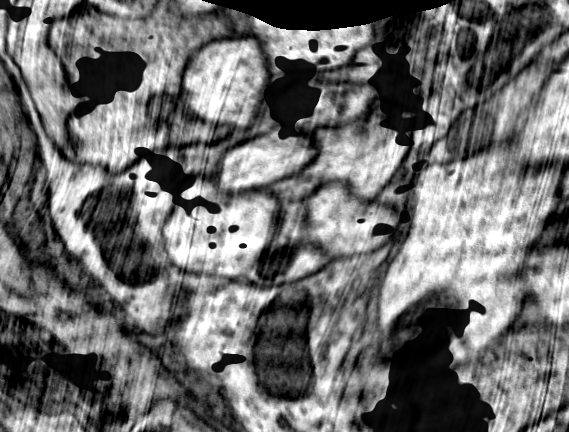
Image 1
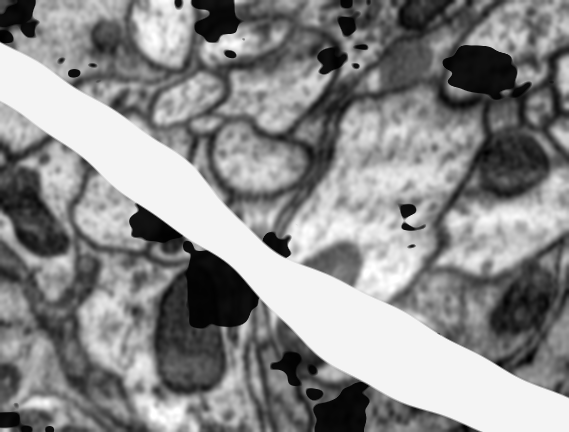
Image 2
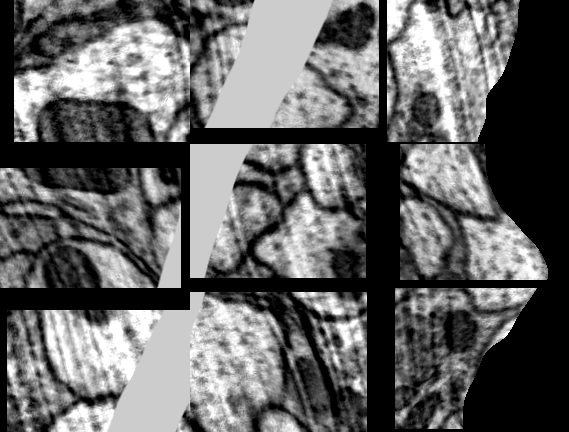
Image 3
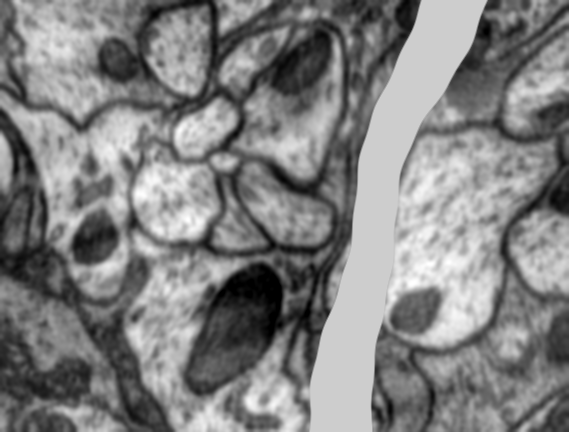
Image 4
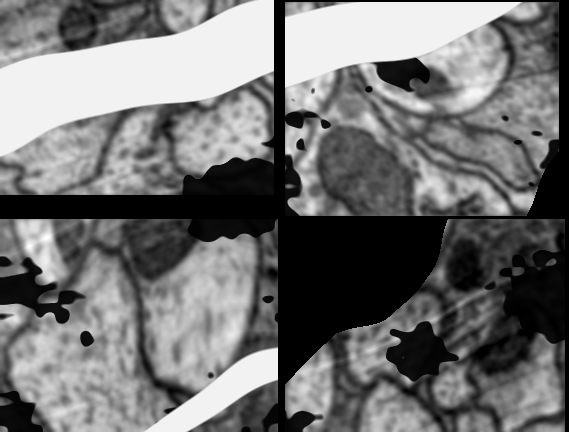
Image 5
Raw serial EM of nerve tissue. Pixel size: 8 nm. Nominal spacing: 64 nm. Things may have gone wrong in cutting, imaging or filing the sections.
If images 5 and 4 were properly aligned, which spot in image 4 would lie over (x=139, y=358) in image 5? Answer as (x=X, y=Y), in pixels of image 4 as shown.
(x=499, y=230)

